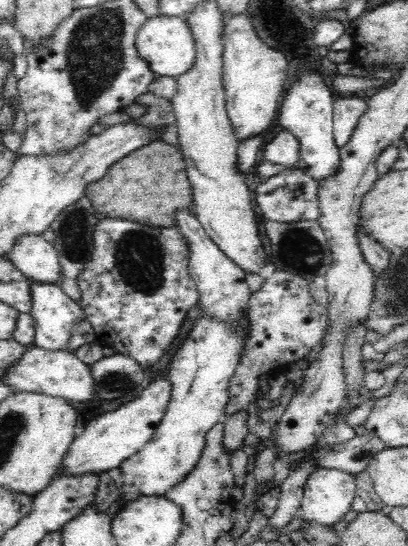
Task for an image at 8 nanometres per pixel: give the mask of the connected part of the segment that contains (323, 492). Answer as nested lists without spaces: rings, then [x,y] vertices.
[[[317,468],[307,476],[299,512],[303,529],[311,522],[333,526],[351,509],[355,494],[355,473]]]

